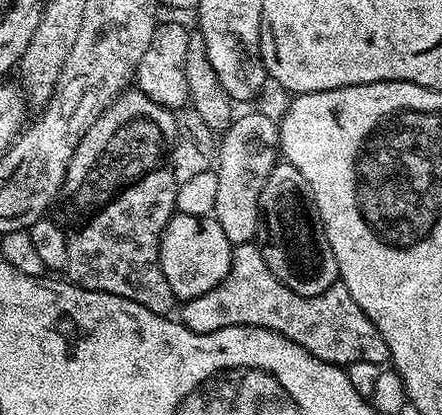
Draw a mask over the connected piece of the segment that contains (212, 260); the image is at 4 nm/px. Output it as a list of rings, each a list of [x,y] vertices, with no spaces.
[[[181,212],[173,214],[162,234],[160,265],[162,274],[166,274],[166,282],[170,282],[170,290],[176,295],[177,301],[193,300],[214,290],[214,286],[218,286],[218,282],[222,282],[222,278],[226,278],[230,270],[233,247],[226,234],[222,234],[222,226],[218,226],[218,222],[212,216],[195,216]]]

